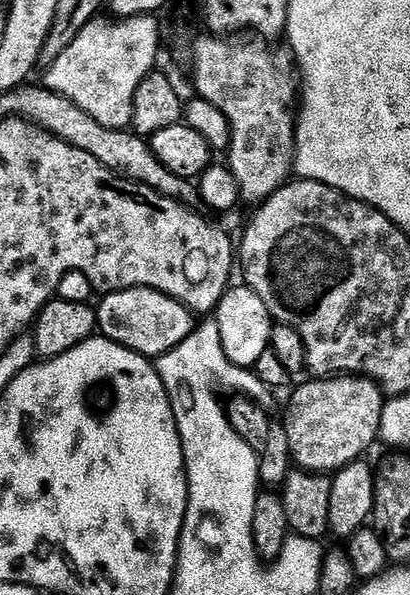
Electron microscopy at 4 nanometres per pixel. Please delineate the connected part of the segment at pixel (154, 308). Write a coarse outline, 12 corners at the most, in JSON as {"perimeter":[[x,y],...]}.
{"perimeter":[[152,288],[97,304],[106,339],[148,358],[185,342],[193,313]]}

